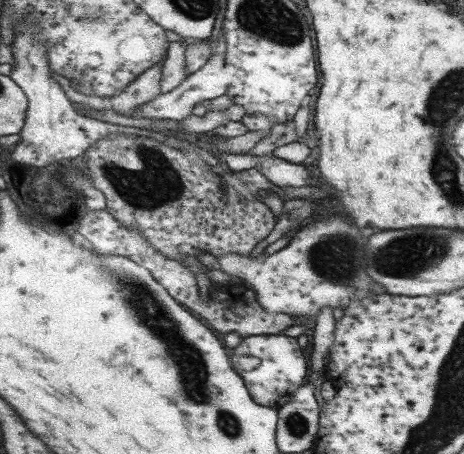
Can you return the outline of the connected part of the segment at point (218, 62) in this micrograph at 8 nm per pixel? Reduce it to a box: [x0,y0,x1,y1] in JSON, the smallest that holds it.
[130,53,231,122]

